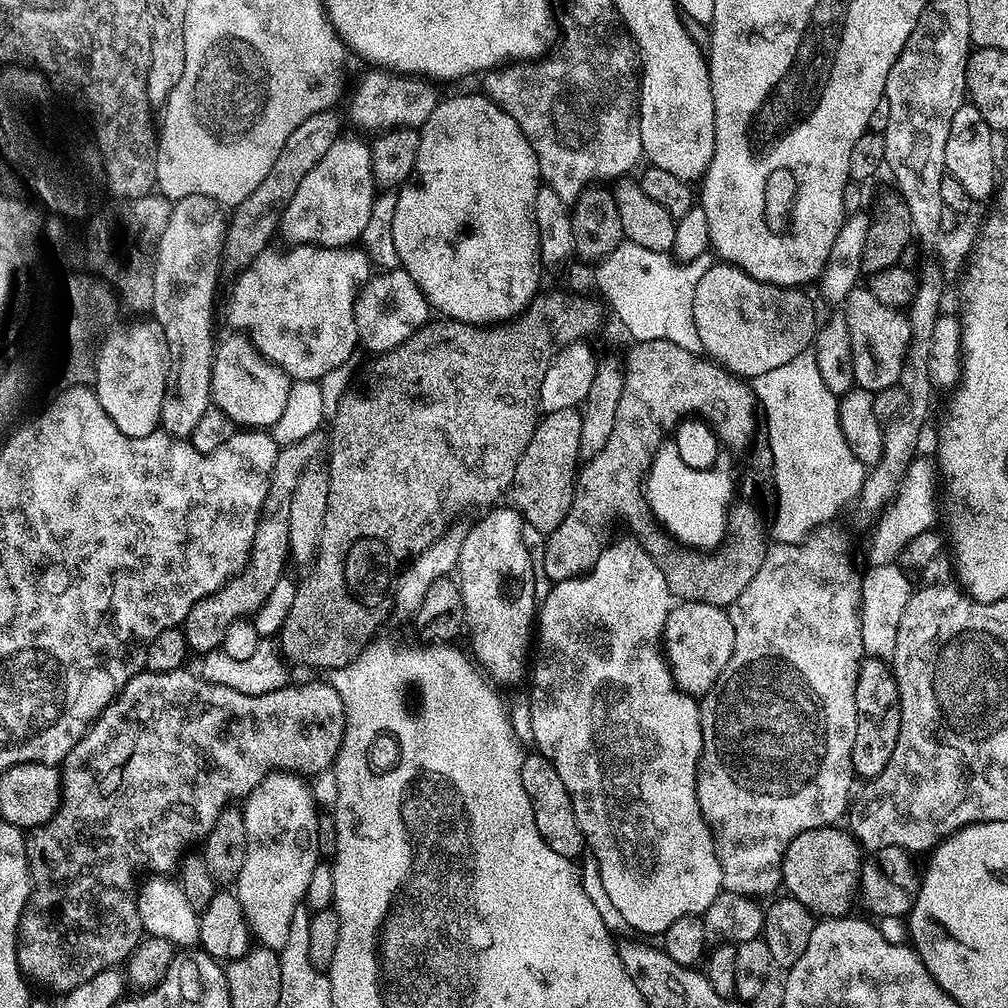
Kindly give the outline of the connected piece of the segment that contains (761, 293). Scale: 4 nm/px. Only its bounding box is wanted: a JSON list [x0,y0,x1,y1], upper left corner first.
[692,262,818,380]

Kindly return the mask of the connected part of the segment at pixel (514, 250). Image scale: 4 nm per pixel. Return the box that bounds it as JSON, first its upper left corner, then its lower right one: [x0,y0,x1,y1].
[393,94,542,324]

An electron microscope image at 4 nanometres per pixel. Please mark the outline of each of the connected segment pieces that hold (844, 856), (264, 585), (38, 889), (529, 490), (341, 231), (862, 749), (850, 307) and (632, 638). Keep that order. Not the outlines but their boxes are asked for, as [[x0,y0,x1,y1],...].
[[780,826,862,918],[182,430,330,654],[16,668,346,994],[510,408,582,534],[282,134,378,248],[852,659,900,782],[842,286,911,394],[527,539,724,934]]

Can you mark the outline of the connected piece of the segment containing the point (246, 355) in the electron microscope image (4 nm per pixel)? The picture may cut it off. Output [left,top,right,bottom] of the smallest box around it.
[212,334,292,429]

